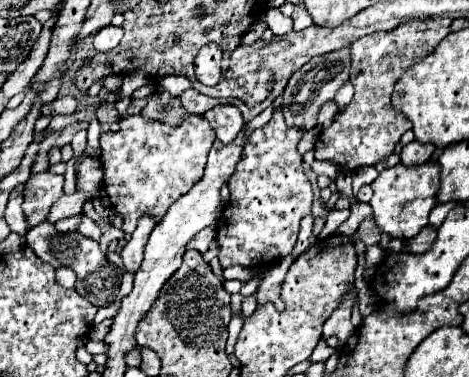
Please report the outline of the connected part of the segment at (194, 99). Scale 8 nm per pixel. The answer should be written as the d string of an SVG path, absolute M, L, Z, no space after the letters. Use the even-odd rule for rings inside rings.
M186 90L184 94L180 94L180 100L182 100L182 104L186 106L188 112L198 114L198 116L204 114L206 110L214 108L216 104L230 104L230 102L226 102L222 98L208 98L208 96L204 96L204 94L196 92L196 90Z

